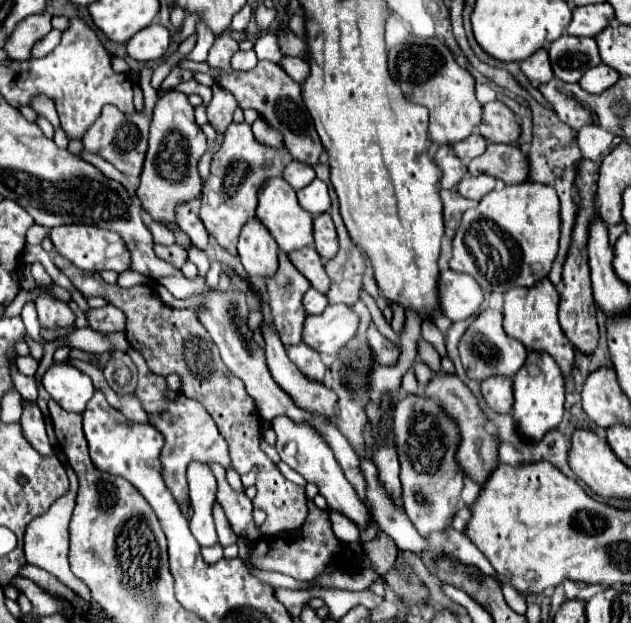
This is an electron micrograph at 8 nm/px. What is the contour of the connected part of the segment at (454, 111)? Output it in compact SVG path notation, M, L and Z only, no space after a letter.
M409 34L389 50L389 74L403 96L429 110L429 138L437 144L455 144L471 136L481 122L481 104L475 98L475 80L463 70L451 50L439 38L417 38Z

